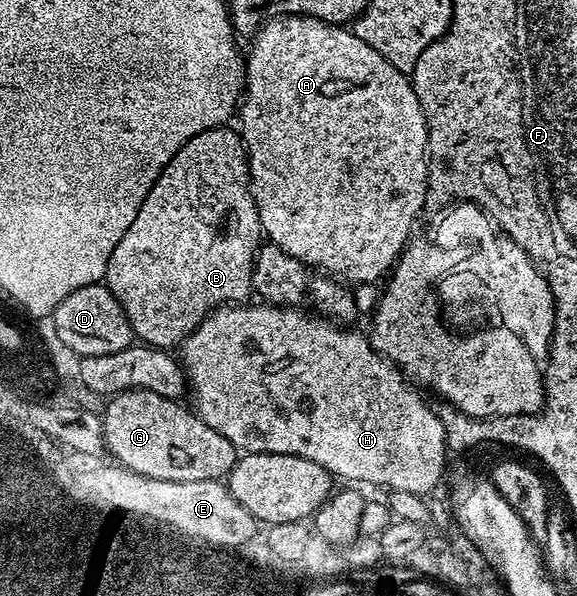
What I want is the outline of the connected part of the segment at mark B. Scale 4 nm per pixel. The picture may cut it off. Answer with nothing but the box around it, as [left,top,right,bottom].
[104,125,264,349]

